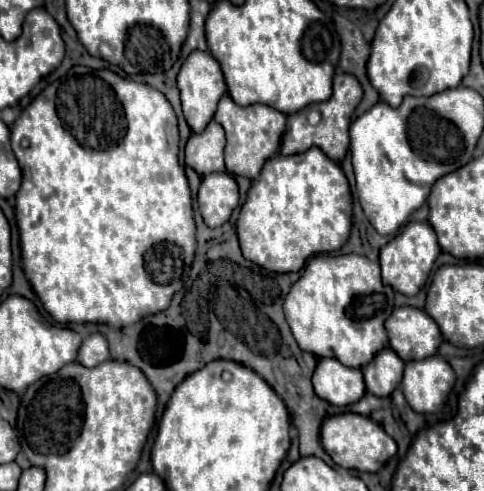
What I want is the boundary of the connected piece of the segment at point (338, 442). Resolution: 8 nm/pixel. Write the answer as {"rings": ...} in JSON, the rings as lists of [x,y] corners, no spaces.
{"rings":[[[339,413],[325,417],[321,425],[321,445],[337,465],[369,473],[379,471],[385,461],[397,453],[397,443],[385,433],[385,429],[381,429],[381,425],[371,417],[357,413]]]}

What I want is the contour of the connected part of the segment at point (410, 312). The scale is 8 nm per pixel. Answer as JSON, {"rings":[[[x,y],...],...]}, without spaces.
{"rings":[[[397,307],[385,321],[391,349],[403,359],[425,359],[437,353],[443,341],[437,323],[417,307]]]}

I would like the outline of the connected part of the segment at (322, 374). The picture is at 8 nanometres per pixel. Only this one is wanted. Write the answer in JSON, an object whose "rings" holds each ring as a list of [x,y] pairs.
{"rings":[[[335,357],[319,359],[317,369],[313,373],[315,393],[339,407],[359,401],[365,395],[365,383],[359,369],[345,367]]]}

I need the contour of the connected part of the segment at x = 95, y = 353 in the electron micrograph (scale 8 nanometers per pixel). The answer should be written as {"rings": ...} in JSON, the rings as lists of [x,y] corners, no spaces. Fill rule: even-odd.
{"rings":[[[93,333],[83,339],[79,355],[77,355],[77,361],[81,365],[95,367],[107,359],[109,359],[109,347],[107,347],[107,339],[101,333]]]}

